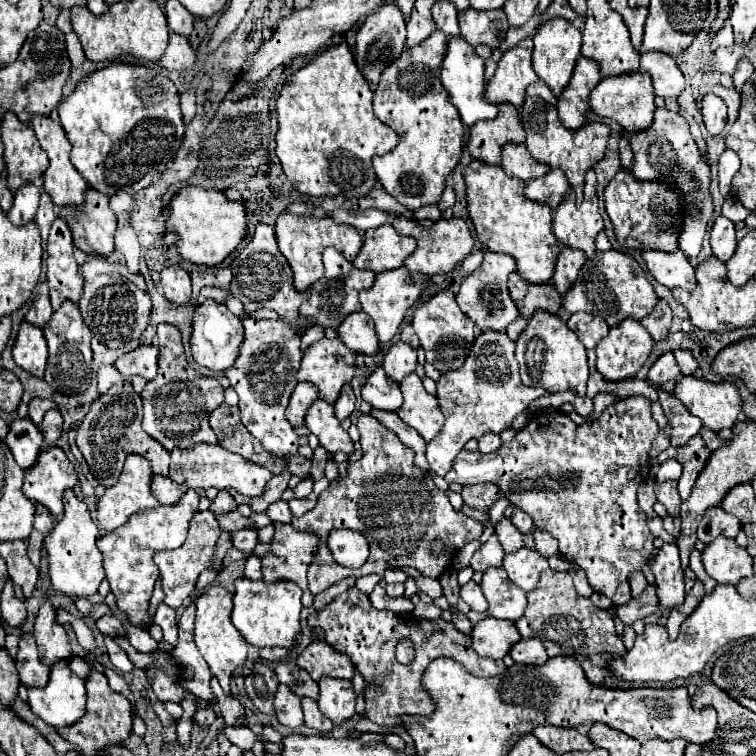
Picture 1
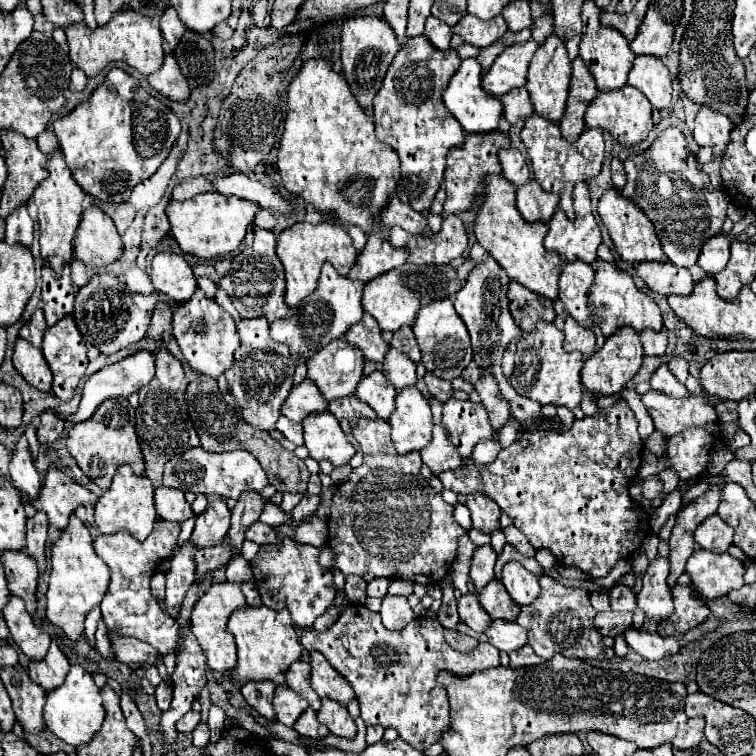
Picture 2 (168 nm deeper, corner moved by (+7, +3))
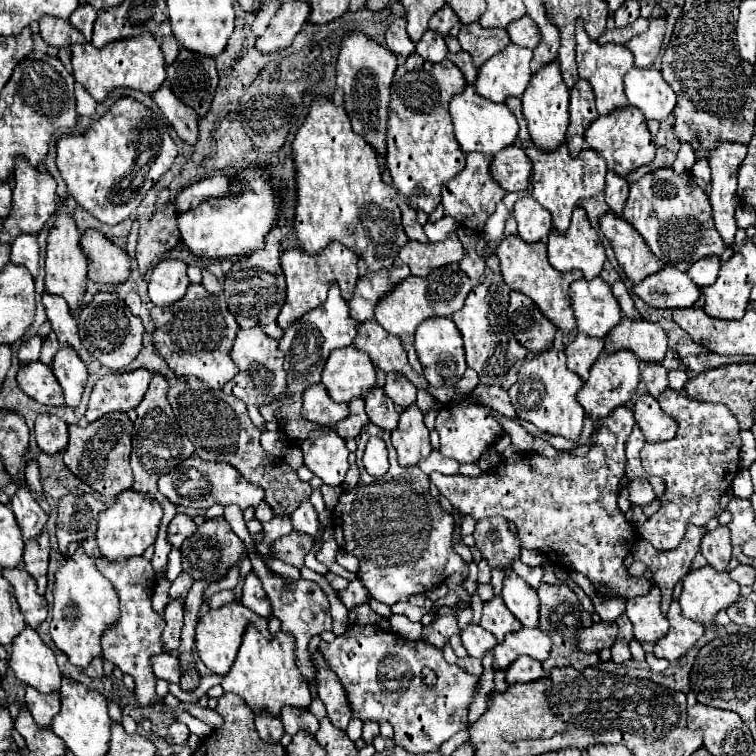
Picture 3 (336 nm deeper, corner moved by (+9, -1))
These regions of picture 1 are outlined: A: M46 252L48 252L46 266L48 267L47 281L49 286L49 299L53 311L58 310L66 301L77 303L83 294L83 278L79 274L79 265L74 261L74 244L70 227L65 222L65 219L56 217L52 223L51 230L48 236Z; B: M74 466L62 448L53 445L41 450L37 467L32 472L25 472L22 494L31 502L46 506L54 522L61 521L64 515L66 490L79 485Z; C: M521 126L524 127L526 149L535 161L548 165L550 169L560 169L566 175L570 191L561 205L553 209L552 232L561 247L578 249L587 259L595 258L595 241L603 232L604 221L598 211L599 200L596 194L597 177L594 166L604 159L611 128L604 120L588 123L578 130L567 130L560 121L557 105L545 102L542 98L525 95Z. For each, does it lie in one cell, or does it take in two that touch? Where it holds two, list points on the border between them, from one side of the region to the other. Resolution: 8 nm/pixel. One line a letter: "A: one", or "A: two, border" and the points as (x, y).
A: one
B: one
C: two, border (592, 169), (584, 175), (582, 197), (579, 202), (570, 190)

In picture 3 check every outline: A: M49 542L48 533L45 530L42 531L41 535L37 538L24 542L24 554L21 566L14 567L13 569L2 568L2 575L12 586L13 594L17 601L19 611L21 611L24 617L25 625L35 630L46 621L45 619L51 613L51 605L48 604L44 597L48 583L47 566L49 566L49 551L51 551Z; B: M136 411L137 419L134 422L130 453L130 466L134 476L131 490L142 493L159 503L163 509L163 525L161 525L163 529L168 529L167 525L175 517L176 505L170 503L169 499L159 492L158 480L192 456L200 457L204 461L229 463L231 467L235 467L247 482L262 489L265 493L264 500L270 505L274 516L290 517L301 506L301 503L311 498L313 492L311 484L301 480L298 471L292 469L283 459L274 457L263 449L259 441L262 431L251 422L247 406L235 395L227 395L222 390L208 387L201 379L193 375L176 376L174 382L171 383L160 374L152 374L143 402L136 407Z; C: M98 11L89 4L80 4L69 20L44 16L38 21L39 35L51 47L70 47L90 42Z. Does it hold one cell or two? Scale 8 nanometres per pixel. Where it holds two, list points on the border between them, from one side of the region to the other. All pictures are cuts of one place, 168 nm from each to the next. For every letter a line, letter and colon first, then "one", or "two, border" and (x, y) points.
A: two, border (20, 567), (32, 578), (35, 582), (35, 589), (43, 596)
B: two, border (171, 383), (166, 391), (166, 399), (170, 405), (177, 427), (194, 447), (194, 455)
C: two, border (68, 20), (82, 34), (86, 41)

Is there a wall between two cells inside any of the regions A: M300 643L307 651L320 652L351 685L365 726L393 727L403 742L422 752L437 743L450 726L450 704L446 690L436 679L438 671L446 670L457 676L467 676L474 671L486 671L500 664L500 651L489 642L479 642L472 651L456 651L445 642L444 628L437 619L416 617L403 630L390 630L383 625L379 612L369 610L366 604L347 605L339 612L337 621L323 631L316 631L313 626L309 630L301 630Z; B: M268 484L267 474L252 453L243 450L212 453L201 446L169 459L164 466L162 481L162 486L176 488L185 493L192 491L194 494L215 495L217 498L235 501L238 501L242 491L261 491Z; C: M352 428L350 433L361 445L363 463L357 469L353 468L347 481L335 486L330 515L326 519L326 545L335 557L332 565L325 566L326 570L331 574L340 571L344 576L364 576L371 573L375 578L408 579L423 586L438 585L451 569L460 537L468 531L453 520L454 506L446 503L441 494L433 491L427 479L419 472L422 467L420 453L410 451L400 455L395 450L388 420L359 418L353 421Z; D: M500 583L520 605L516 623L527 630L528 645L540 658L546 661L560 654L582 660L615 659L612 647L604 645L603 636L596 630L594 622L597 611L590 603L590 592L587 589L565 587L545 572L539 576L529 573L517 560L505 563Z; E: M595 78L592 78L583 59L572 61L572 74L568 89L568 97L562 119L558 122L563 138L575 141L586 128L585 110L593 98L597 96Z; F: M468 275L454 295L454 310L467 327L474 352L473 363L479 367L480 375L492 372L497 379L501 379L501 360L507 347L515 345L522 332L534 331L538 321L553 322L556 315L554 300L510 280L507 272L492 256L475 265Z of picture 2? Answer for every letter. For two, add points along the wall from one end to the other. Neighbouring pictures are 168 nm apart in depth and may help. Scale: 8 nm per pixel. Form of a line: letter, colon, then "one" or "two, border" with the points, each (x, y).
A: one
B: one
C: one
D: two, border (538, 576), (538, 594), (531, 602), (520, 606)
E: one
F: two, border (510, 280), (506, 293), (507, 306), (512, 320), (522, 331)

